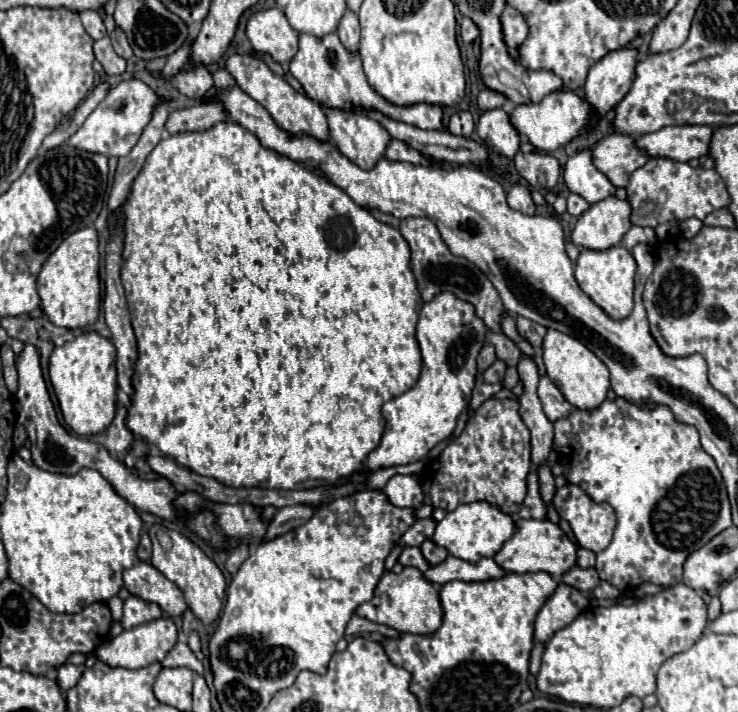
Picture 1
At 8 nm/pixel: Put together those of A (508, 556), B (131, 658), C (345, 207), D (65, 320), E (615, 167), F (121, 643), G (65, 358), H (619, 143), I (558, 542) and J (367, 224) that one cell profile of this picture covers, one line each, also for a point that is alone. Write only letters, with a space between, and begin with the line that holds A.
A I
B F
C J
D
E H
G

